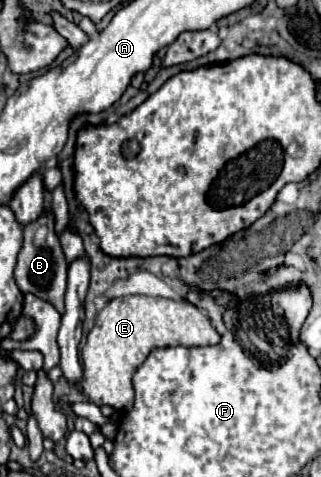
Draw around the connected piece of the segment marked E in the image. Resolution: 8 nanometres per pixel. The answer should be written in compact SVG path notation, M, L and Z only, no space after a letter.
M127 295L107 301L97 313L97 323L87 335L87 343L81 349L83 359L83 393L97 407L109 405L119 413L127 413L133 407L133 383L131 377L137 367L147 359L151 349L157 347L203 347L217 345L219 333L197 307L189 303L177 303L165 297Z

